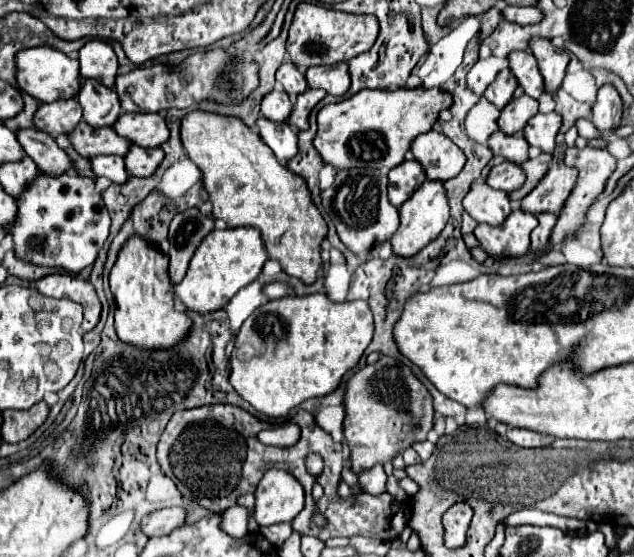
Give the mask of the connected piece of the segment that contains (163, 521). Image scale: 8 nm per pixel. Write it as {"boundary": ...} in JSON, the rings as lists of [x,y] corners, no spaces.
{"boundary":[[[166,507],[166,509],[154,511],[150,521],[146,525],[142,525],[140,529],[148,537],[158,537],[158,535],[168,535],[170,531],[174,531],[174,527],[180,527],[184,523],[186,523],[186,509]]]}

